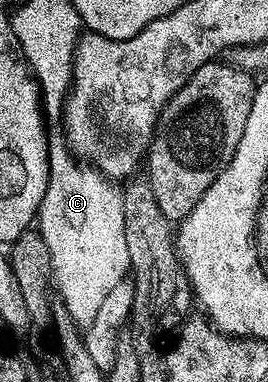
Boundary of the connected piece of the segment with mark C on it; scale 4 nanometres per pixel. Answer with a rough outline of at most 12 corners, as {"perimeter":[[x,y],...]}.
{"perimeter":[[50,140],[37,230],[79,328],[131,271],[123,192]]}

